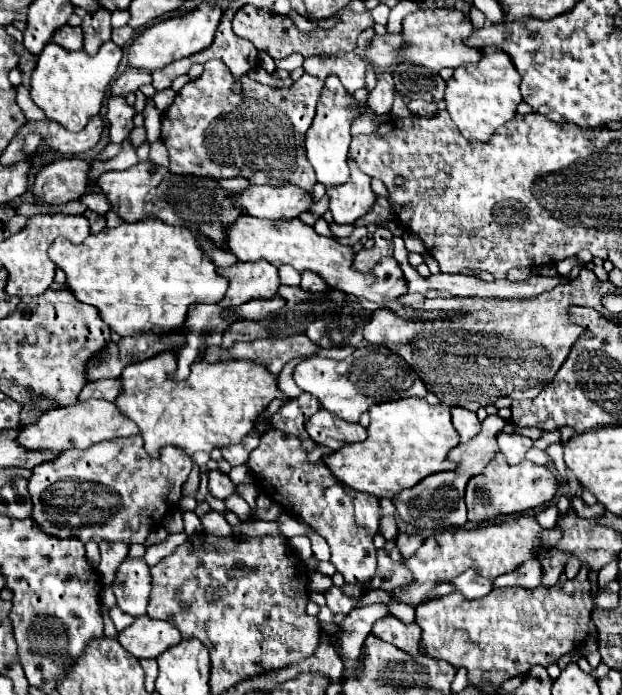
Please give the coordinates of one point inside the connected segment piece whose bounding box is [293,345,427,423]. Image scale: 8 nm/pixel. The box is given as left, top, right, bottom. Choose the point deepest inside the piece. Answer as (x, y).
(373, 374)

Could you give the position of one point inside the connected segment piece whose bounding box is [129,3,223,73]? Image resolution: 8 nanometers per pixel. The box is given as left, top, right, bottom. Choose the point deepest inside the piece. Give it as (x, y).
(178, 37)

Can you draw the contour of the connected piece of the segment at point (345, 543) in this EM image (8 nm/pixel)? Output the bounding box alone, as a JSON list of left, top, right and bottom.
[247,427,379,583]

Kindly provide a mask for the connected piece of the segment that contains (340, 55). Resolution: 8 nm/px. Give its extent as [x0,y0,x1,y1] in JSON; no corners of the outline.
[303,51,367,93]

